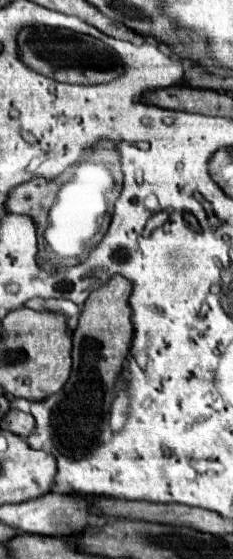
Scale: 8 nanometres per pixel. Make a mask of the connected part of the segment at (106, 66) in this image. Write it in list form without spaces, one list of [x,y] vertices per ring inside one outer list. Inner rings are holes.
[[[31,27],[21,31],[17,37],[17,55],[33,71],[39,71],[63,83],[107,83],[123,73],[123,63],[119,55],[103,41],[67,29]]]

